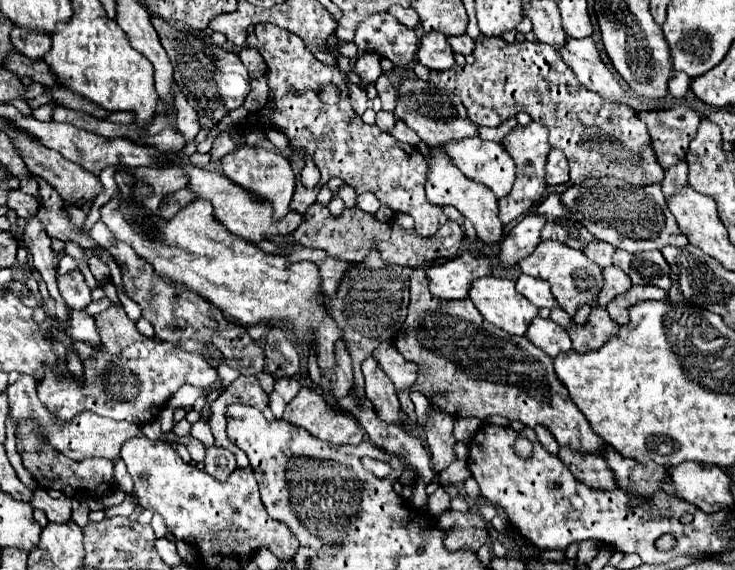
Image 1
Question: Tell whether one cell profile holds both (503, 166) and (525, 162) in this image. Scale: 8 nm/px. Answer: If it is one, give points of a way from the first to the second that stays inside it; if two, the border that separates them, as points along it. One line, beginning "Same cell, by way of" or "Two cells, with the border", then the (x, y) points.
Two cells, with the border (497, 198), (506, 196), (512, 190), (515, 181), (514, 160), (501, 143)

